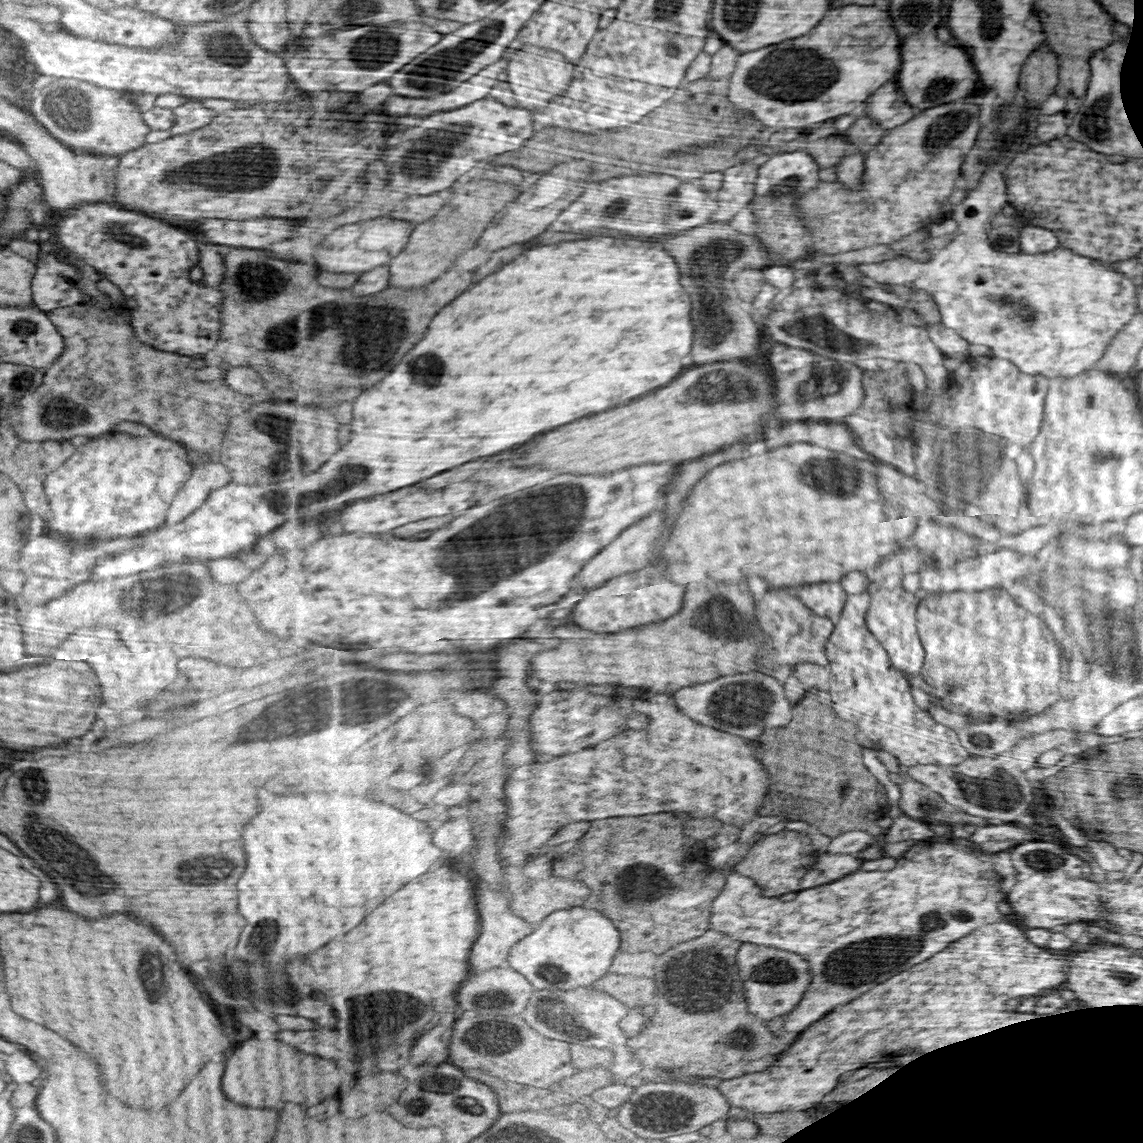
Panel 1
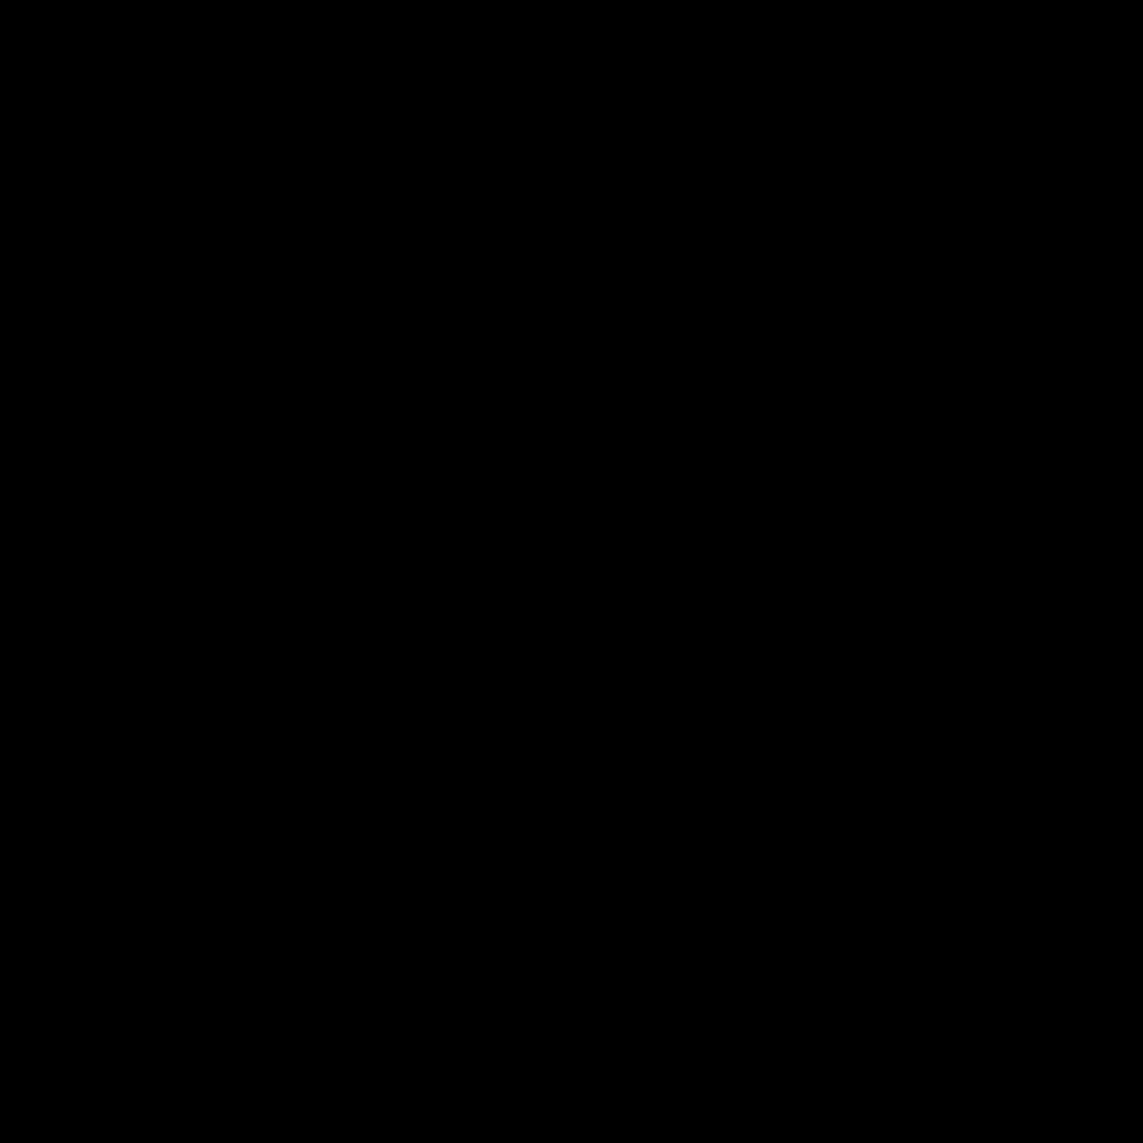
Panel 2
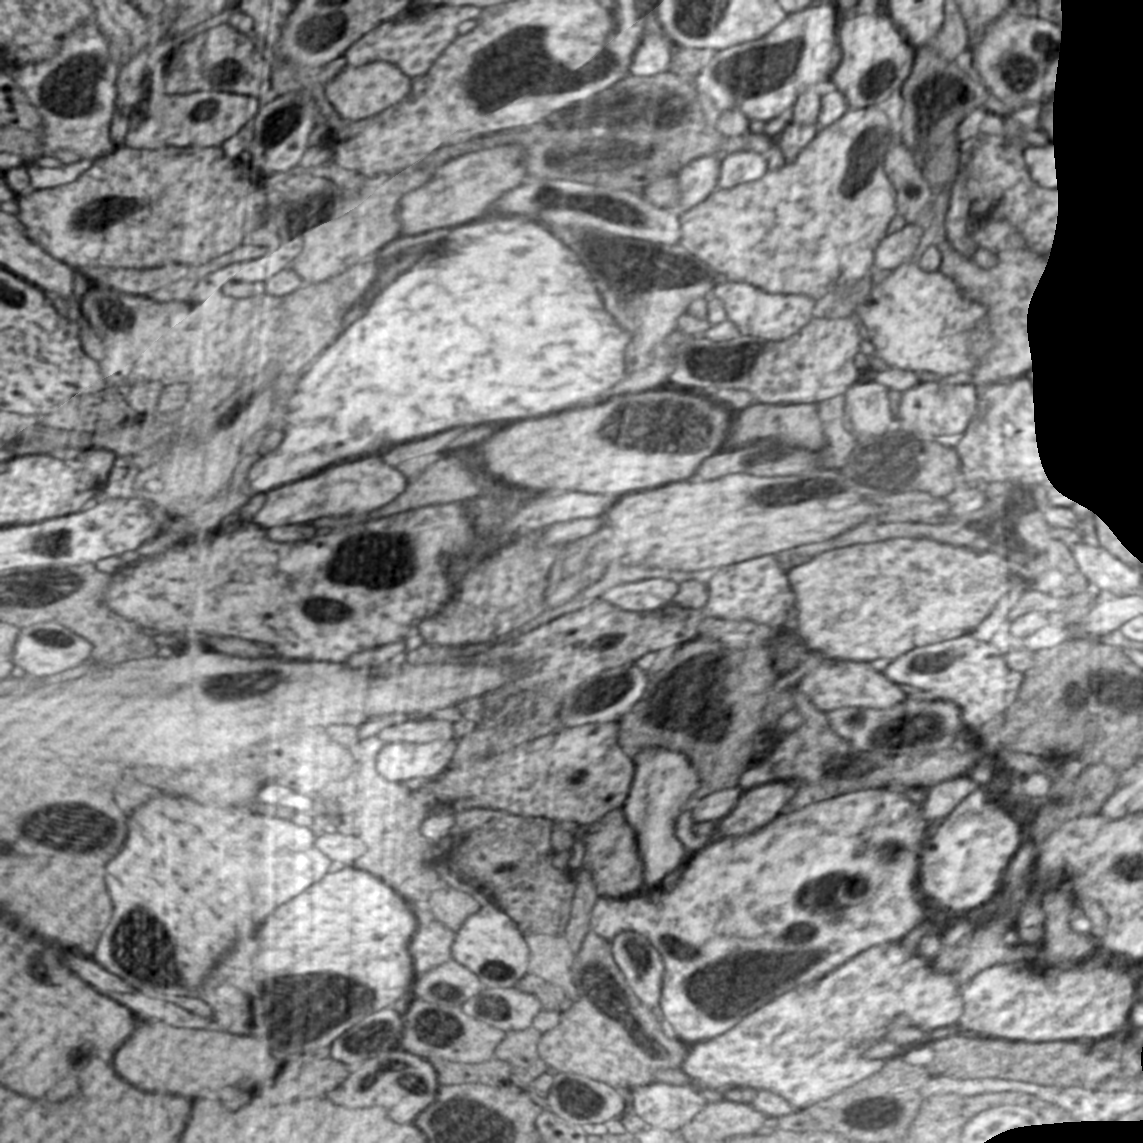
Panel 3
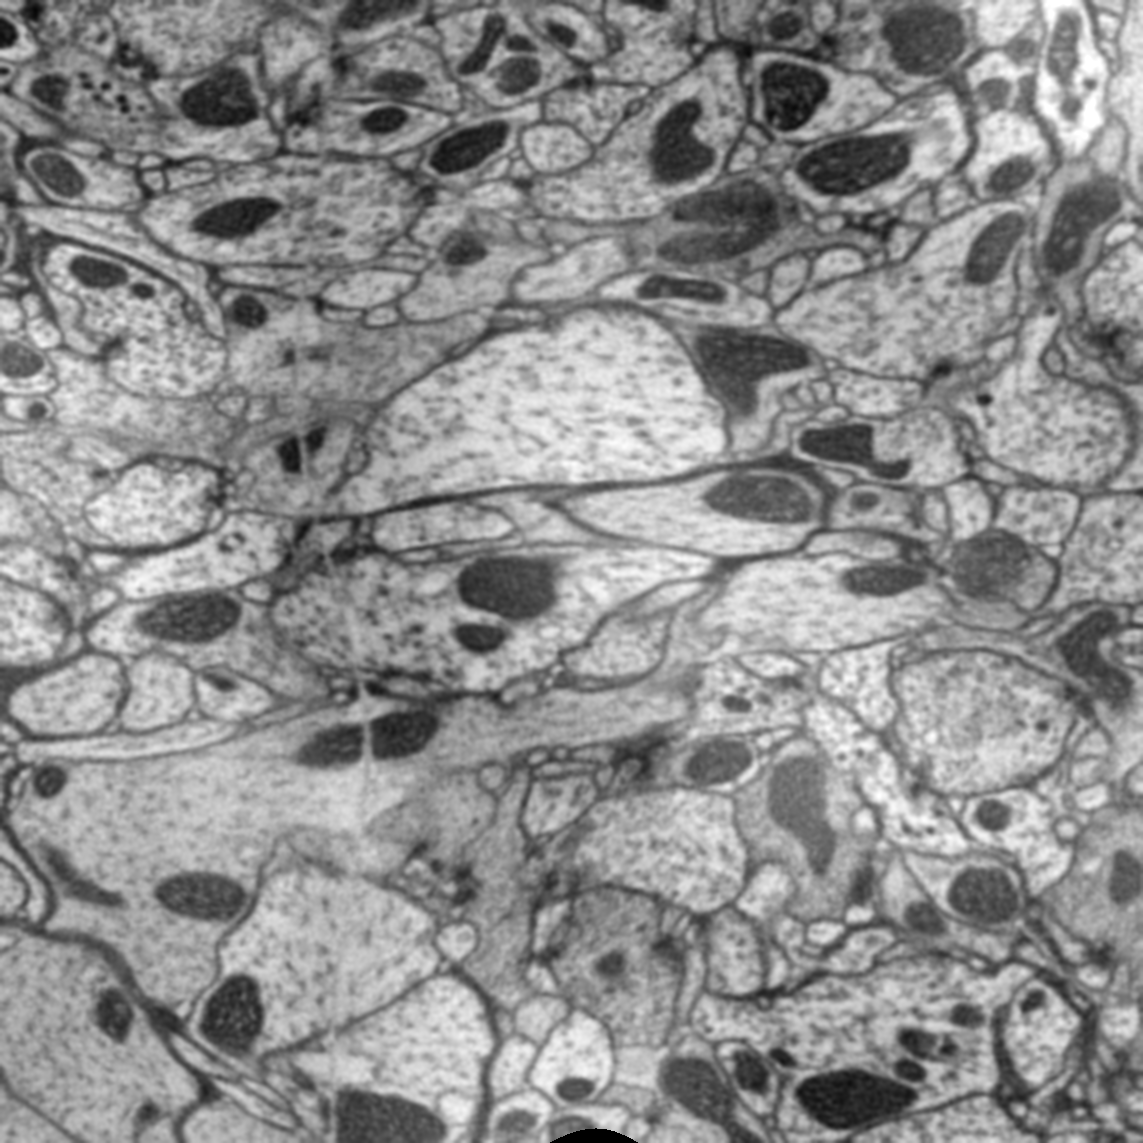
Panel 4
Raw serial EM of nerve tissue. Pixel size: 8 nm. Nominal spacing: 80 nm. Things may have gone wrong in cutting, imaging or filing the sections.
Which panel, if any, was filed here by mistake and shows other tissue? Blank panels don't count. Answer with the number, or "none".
none

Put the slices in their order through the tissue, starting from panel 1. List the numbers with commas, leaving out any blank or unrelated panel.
1, 4, 3

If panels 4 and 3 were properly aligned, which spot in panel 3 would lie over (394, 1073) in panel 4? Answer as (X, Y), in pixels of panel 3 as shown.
(311, 952)

